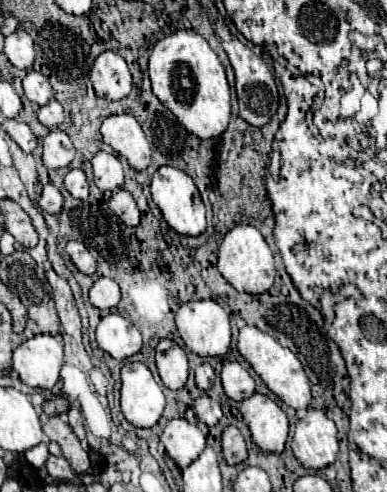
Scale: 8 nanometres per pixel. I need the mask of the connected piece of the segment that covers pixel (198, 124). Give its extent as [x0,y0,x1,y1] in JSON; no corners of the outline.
[149,30,231,138]

